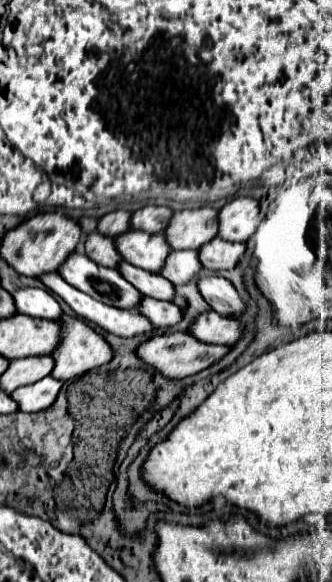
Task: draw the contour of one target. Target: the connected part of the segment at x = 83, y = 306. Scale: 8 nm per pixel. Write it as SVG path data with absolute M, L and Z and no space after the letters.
M48 272L44 276L38 276L38 280L50 292L60 296L76 312L76 316L100 326L102 330L106 330L110 334L126 338L128 334L138 336L138 334L144 334L144 332L152 330L152 324L144 316L140 316L138 312L120 310L120 308L102 304L102 302L90 298L88 294L84 294L84 292L72 288L70 284L66 284L60 276L56 276L56 272Z

